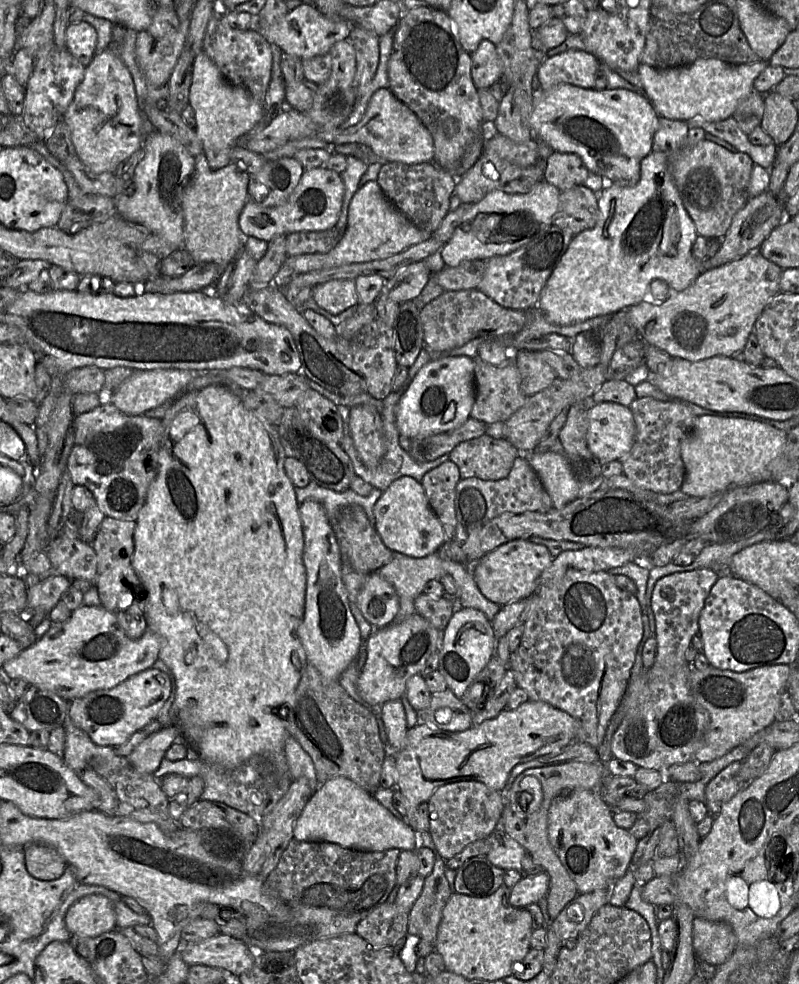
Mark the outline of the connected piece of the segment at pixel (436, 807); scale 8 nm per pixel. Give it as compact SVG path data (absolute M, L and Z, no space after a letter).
M462 780L438 787L428 801L429 833L433 843L444 860L460 853L467 845L490 836L500 826L505 807L503 791L496 791L475 780Z

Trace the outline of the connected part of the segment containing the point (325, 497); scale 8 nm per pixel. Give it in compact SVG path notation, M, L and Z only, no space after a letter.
M310 481L305 487L296 487L295 493L299 504L307 500L319 502L326 510L331 525L332 521L338 517L340 509L345 506L355 504L363 508L370 523L375 527L374 506L383 491L373 488L369 495L361 496L351 489L344 492L337 492Z

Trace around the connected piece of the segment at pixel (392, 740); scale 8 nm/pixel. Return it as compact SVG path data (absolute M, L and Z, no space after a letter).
M400 699L384 703L381 706L381 717L390 744L390 752L397 754L403 749L408 732L405 710Z

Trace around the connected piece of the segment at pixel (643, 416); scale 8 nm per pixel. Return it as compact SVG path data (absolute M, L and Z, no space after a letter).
M652 397L636 398L629 406L636 425L636 436L630 452L621 460L623 474L637 487L656 493L670 494L680 490L685 477L685 466L681 457L681 443L693 428L698 416L680 401L661 401Z

